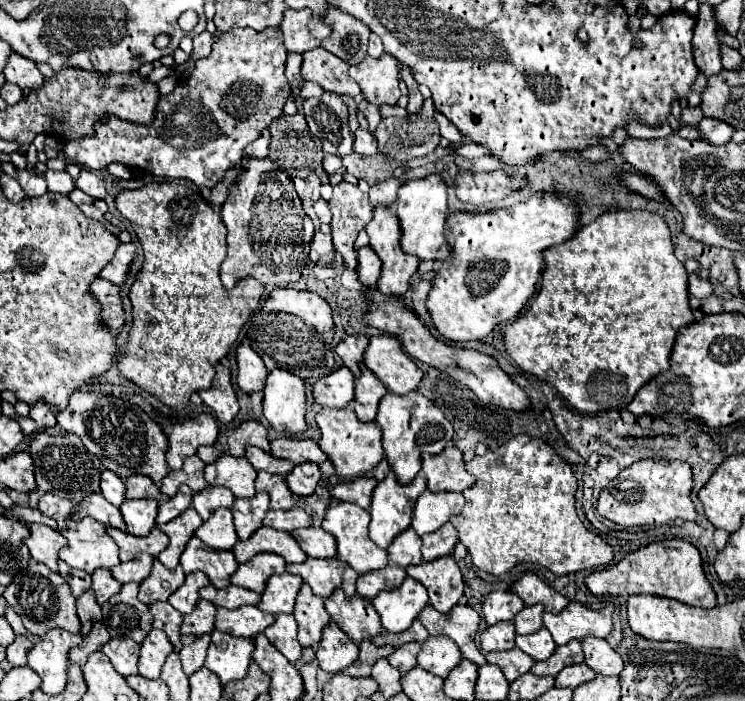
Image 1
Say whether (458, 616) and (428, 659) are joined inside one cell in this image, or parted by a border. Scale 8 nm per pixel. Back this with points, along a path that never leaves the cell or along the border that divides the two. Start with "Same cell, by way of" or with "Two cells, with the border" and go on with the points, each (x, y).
Two cells, with the border (430, 636), (445, 636), (449, 639), (452, 639), (452, 642), (455, 642), (456, 646), (459, 647), (459, 649), (461, 650), (462, 656), (464, 658)

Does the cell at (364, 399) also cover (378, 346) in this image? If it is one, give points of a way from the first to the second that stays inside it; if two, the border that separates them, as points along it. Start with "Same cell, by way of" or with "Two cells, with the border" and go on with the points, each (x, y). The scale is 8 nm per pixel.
Two cells, with the border (364, 362), (373, 372), (373, 375), (381, 380), (381, 383), (387, 388), (388, 392)

